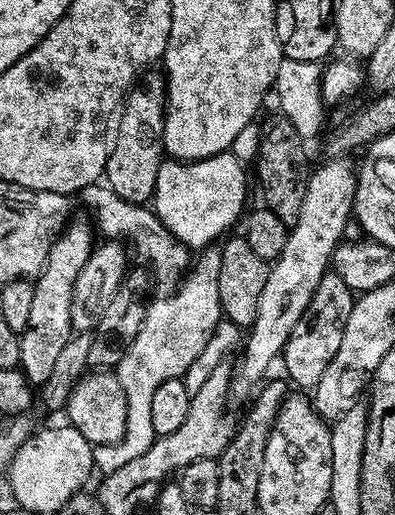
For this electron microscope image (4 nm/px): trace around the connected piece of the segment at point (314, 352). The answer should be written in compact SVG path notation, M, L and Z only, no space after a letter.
M327 272L323 280L319 280L319 288L315 288L311 304L307 304L299 324L295 324L291 336L285 341L283 363L285 362L285 370L289 373L288 381L293 386L297 385L294 387L314 388L319 384L332 357L339 352L339 344L342 343L343 330L347 325L354 299L355 291L343 284L338 274Z

